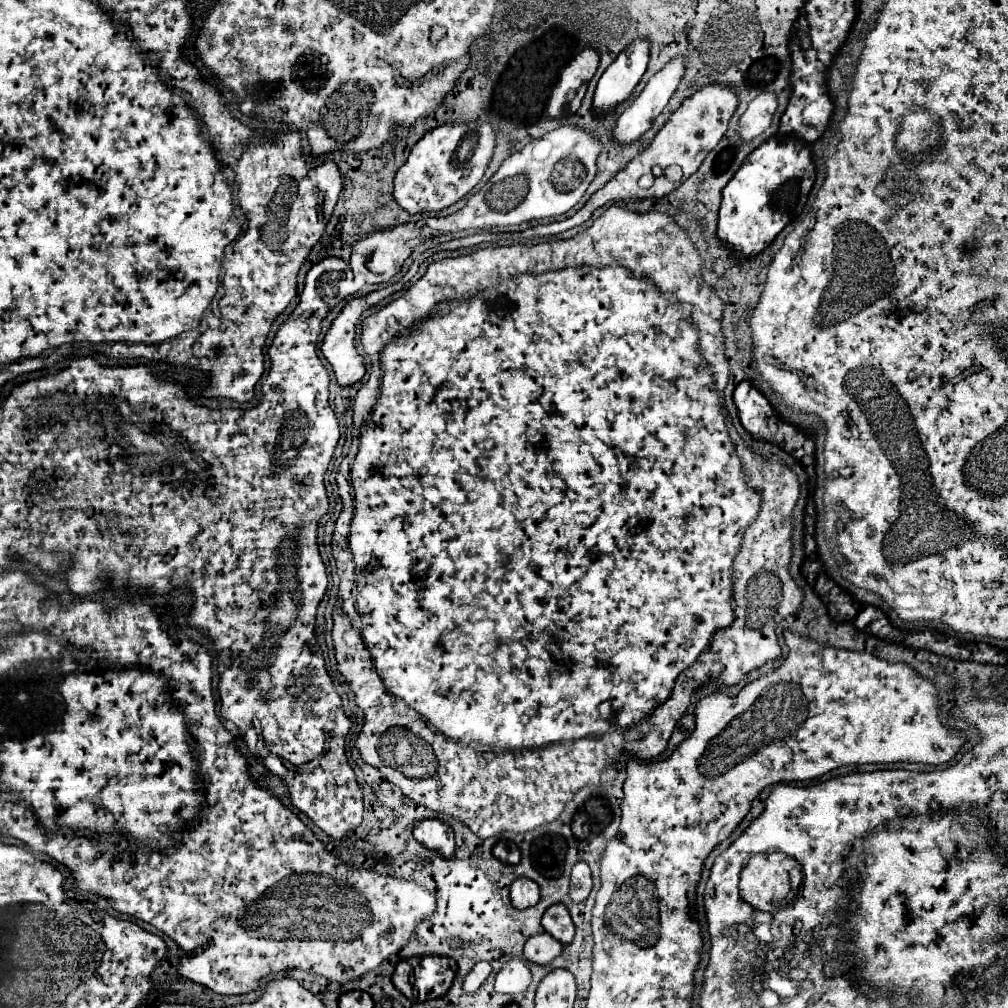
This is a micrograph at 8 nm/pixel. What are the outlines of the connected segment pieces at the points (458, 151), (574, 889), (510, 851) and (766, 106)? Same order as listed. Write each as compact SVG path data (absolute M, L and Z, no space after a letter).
M446 123L428 131L412 149L406 165L394 179L394 197L408 213L440 211L460 201L482 179L496 145L496 131L490 123Z
M578 861L572 869L572 881L570 881L570 895L572 901L580 903L586 901L586 897L592 891L592 877L590 877L590 867L586 861Z
M500 839L494 845L492 853L496 855L496 859L500 859L504 863L512 863L512 865L520 863L520 851L518 851L518 847L512 841L508 841L508 839Z
M764 91L756 99L752 99L746 113L740 117L740 129L738 129L740 137L744 141L752 141L752 137L756 137L764 129L768 129L772 115L776 113L776 107L778 107L776 93Z

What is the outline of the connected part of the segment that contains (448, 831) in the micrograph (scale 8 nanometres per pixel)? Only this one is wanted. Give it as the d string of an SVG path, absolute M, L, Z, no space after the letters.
M422 819L414 827L414 839L430 849L436 849L444 857L452 857L456 849L452 827L440 819Z

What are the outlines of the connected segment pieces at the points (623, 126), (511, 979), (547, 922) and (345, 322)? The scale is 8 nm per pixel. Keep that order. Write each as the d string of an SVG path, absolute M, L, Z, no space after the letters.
M674 57L668 61L644 87L644 91L632 101L632 105L618 117L614 129L614 141L620 145L632 143L642 137L658 113L666 107L674 91L678 89L686 71L686 59Z
M512 957L496 975L496 991L516 995L522 993L522 989L528 989L530 985L530 971L526 963L520 957Z
M562 903L550 905L546 909L546 913L542 917L542 927L544 927L544 931L548 931L552 937L562 941L564 945L568 945L568 941L572 941L572 937L574 937L572 917L570 917L566 905L562 905Z
M368 293L364 297L350 299L346 307L340 311L340 315L332 321L324 337L322 353L332 365L340 385L358 383L366 373L364 361L354 346L356 321L364 311L374 307L380 299L384 297L378 297L378 293Z

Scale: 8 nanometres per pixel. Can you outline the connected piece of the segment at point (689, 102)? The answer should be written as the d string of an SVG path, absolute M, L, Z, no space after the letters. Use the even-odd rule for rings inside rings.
M710 83L710 85L702 87L692 97L684 99L684 103L670 115L670 119L664 123L664 127L656 133L652 143L640 155L636 155L634 161L630 161L614 179L610 179L610 183L606 183L606 187L600 189L600 193L606 193L606 201L628 199L628 197L664 197L666 193L676 189L688 175L692 175L702 165L706 155L718 145L718 141L724 137L724 133L728 129L728 121L730 121L732 113L736 111L738 103L740 103L738 93L732 87L718 85L718 83ZM656 167L660 167L662 173L656 175L656 181L650 189L642 189L638 185L638 179L646 173L652 173ZM666 167L679 169L679 181L670 181L664 175Z

